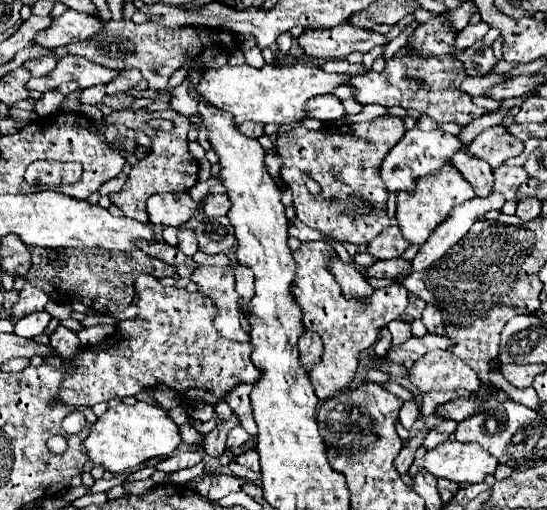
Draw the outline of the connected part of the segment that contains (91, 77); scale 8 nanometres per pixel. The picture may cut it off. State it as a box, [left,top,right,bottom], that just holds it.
[26,56,116,90]

